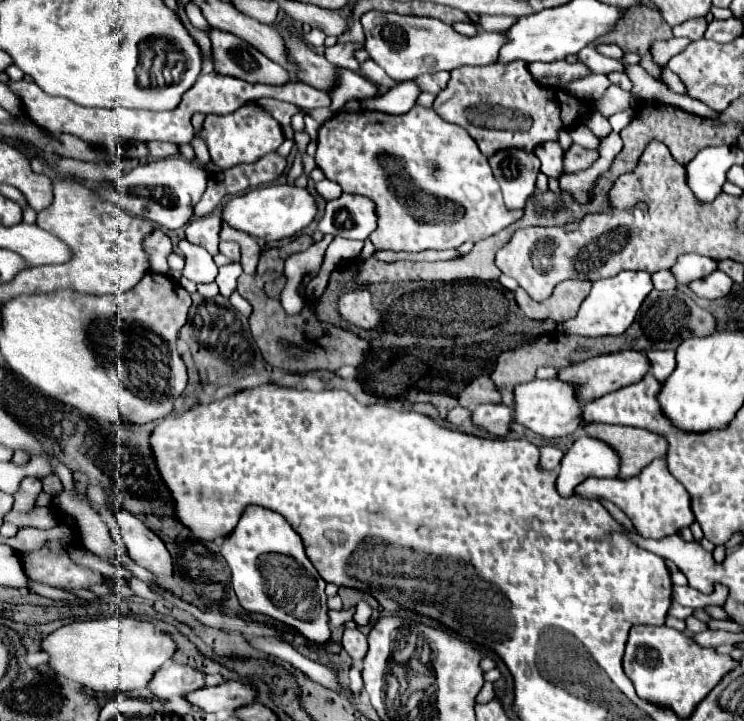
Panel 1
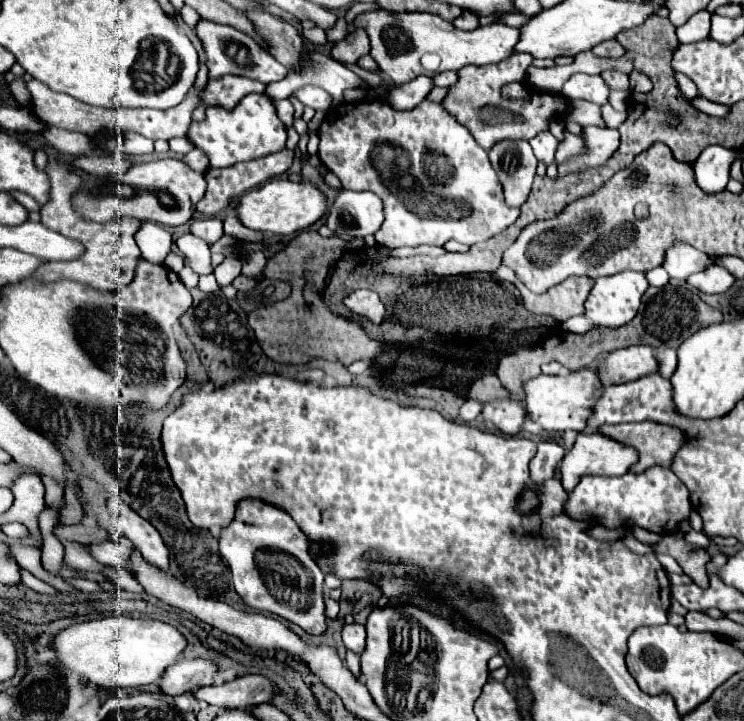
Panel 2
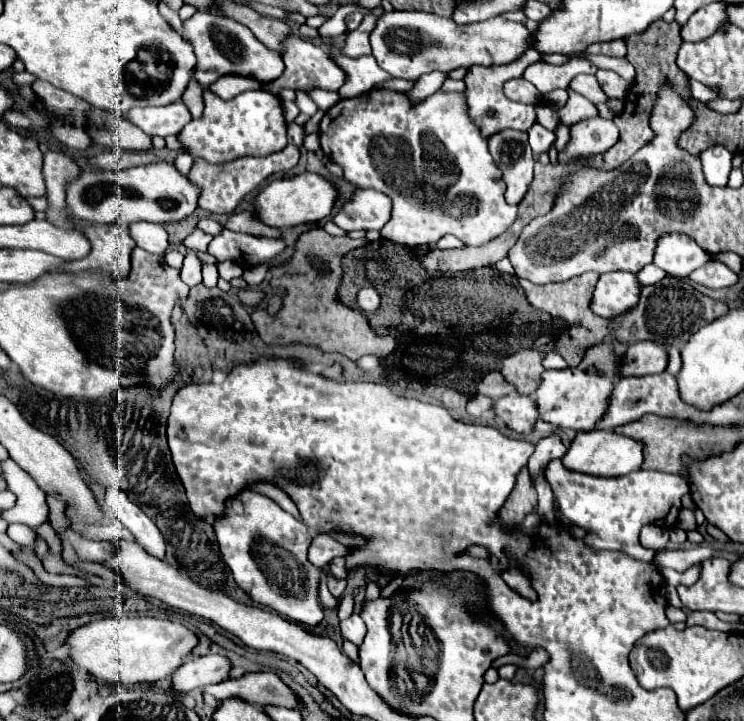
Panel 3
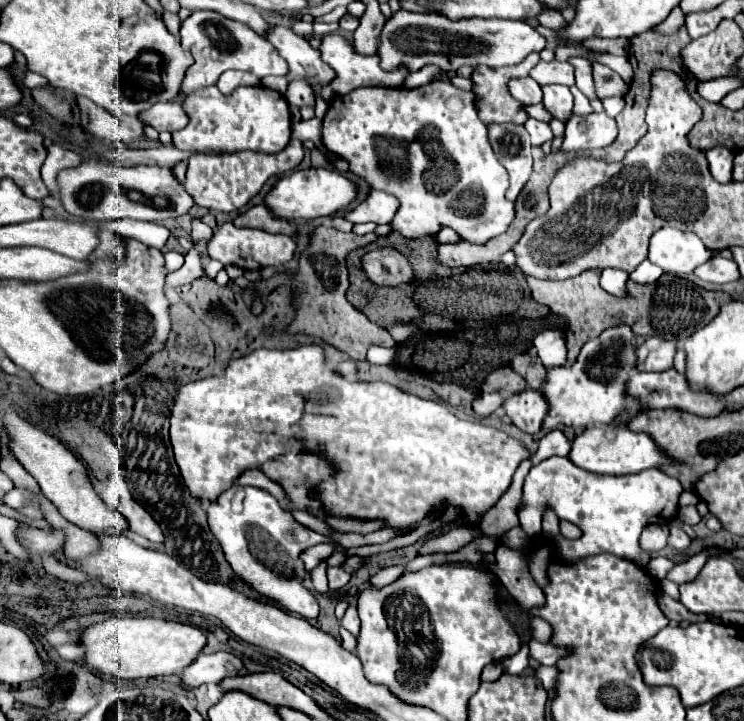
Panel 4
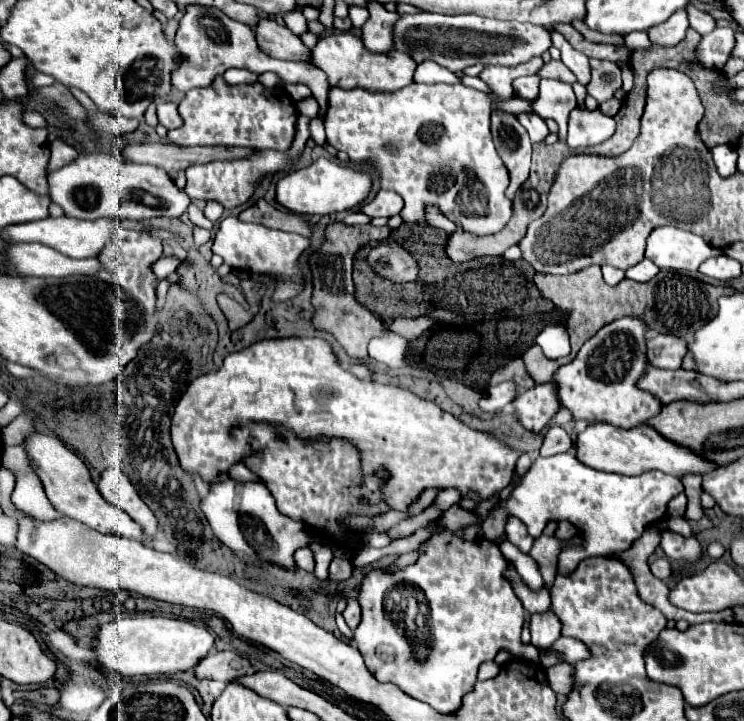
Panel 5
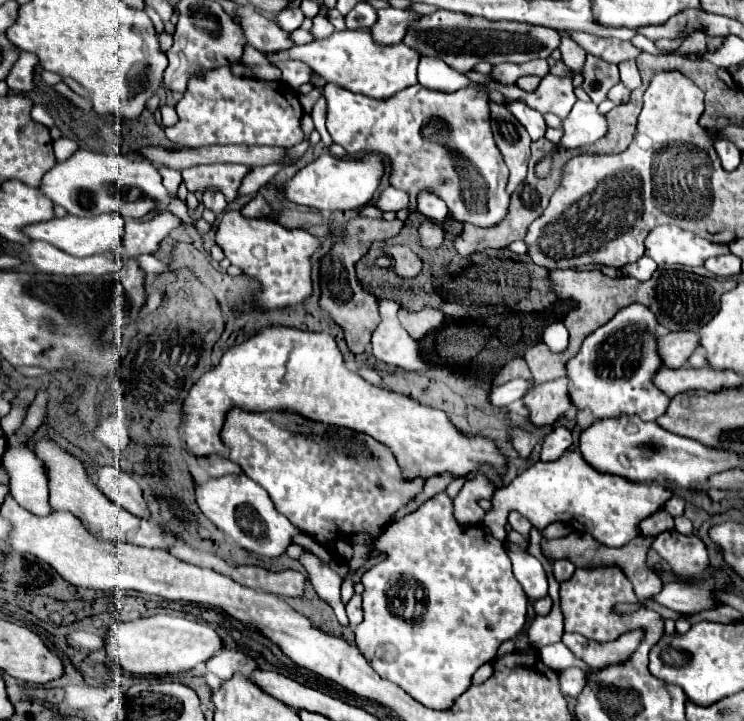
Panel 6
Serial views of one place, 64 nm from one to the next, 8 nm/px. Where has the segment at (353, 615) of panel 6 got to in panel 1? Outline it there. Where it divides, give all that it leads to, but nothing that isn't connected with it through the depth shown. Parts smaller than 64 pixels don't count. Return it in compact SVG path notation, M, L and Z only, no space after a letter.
M346 628L346 630L344 630L344 636L342 636L342 648L350 654L352 662L354 662L356 666L360 666L360 664L362 664L362 658L366 656L366 650L368 650L366 636L364 636L358 628L354 628L354 630Z

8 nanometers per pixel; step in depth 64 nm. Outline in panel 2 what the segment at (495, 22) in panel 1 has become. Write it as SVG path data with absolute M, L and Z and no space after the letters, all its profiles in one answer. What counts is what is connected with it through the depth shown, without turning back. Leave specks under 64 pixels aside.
M514 13L514 14L503 15L499 19L497 19L496 22L502 22L502 24L506 24L507 26L520 28L527 21L528 21L528 18L524 16L523 14Z

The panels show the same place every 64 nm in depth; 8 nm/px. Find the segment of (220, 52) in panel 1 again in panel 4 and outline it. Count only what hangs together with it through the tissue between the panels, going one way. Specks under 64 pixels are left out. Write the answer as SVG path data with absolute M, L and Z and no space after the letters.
M196 10L192 12L180 26L180 44L190 50L194 56L194 64L184 74L182 90L198 90L216 84L222 72L226 70L244 70L252 72L258 78L264 76L286 76L288 64L278 56L272 44L268 44L260 34L256 34L250 26L230 20L212 10Z

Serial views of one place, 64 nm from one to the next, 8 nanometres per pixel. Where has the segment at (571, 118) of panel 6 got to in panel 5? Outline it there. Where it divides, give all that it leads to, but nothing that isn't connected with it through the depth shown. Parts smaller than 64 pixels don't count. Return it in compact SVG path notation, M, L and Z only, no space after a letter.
M576 106L570 112L568 120L568 138L566 144L570 148L586 148L596 146L608 140L614 134L614 120L600 110L588 110Z

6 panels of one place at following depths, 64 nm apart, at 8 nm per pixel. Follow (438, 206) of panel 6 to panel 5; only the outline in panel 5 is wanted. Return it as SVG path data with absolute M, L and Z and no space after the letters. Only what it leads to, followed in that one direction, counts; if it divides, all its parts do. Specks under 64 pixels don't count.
M428 204L428 208L424 210L426 212L426 216L428 216L428 224L432 224L432 226L436 226L436 228L442 228L444 232L448 232L448 234L454 234L458 228L440 212L440 208L436 208L434 204Z

